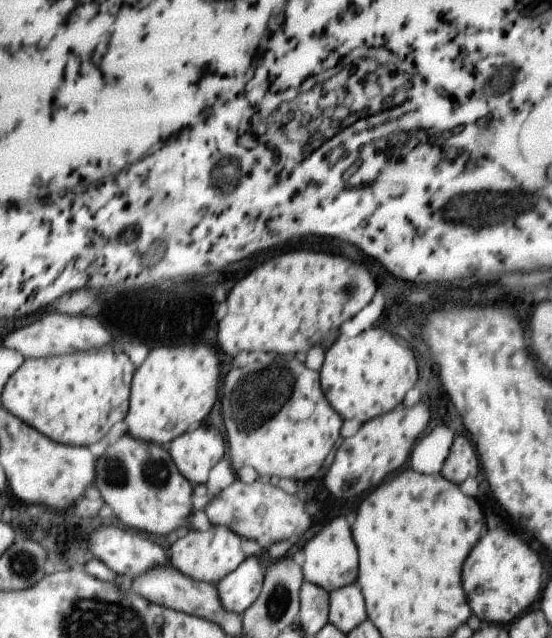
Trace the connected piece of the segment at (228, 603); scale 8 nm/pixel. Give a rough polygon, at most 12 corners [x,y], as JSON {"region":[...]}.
{"region":[[256,557],[215,586],[222,609],[242,615],[258,597]]}

